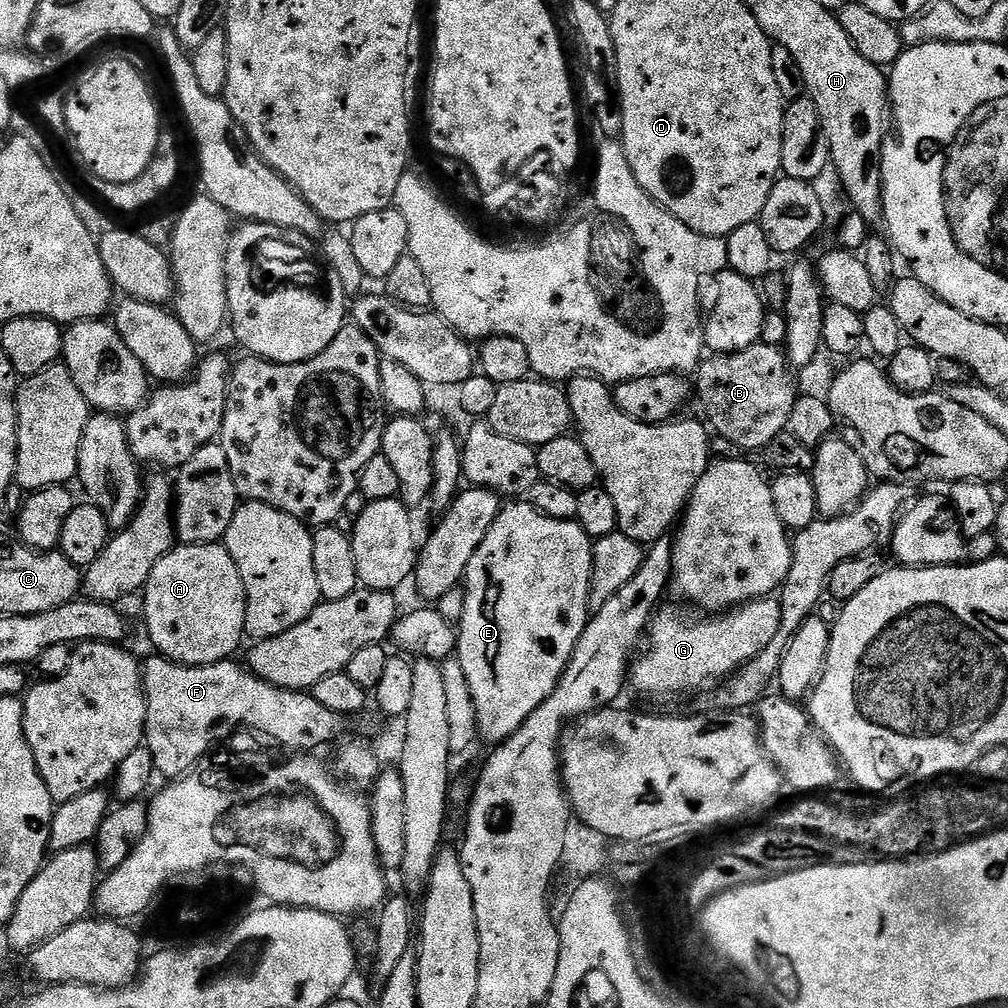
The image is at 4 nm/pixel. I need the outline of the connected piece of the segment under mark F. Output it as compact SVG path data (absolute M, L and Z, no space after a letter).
M159 654L142 664L144 673L144 697L148 703L148 717L144 723L144 744L154 758L157 773L164 778L179 778L192 771L201 760L205 759L217 747L219 740L224 740L235 728L253 728L292 750L316 750L331 740L339 741L342 717L334 714L334 710L326 710L317 702L311 691L291 692L285 688L274 686L252 673L251 668L243 663L235 664L229 658L217 664L188 667L176 664Z

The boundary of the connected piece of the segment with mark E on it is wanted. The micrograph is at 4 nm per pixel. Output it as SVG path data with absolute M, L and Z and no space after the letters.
M508 502L503 505L494 518L486 538L482 538L482 546L474 550L474 558L470 558L470 566L466 570L462 587L466 594L466 610L464 617L460 619L458 625L458 639L456 641L456 651L458 658L462 662L462 670L466 674L466 682L470 682L470 694L474 698L474 710L476 711L476 730L481 741L485 740L488 746L501 744L558 686L570 658L574 654L574 646L578 646L578 638L582 638L582 630L588 625L590 619L590 609L588 599L590 598L590 578L592 577L592 537L582 530L582 526L575 520L559 520L550 518L542 514L531 504L531 502Z

